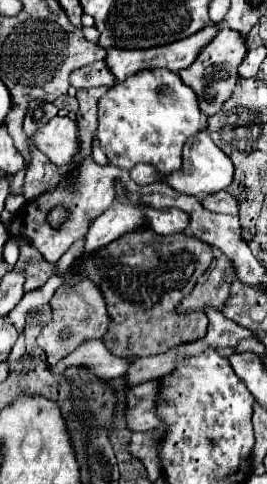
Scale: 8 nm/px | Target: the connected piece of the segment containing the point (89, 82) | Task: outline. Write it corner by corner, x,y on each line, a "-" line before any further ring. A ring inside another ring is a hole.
96,62
86,68
78,68
78,72
72,72
70,84
74,88
90,88
90,86
114,86
116,78
110,72
106,62

